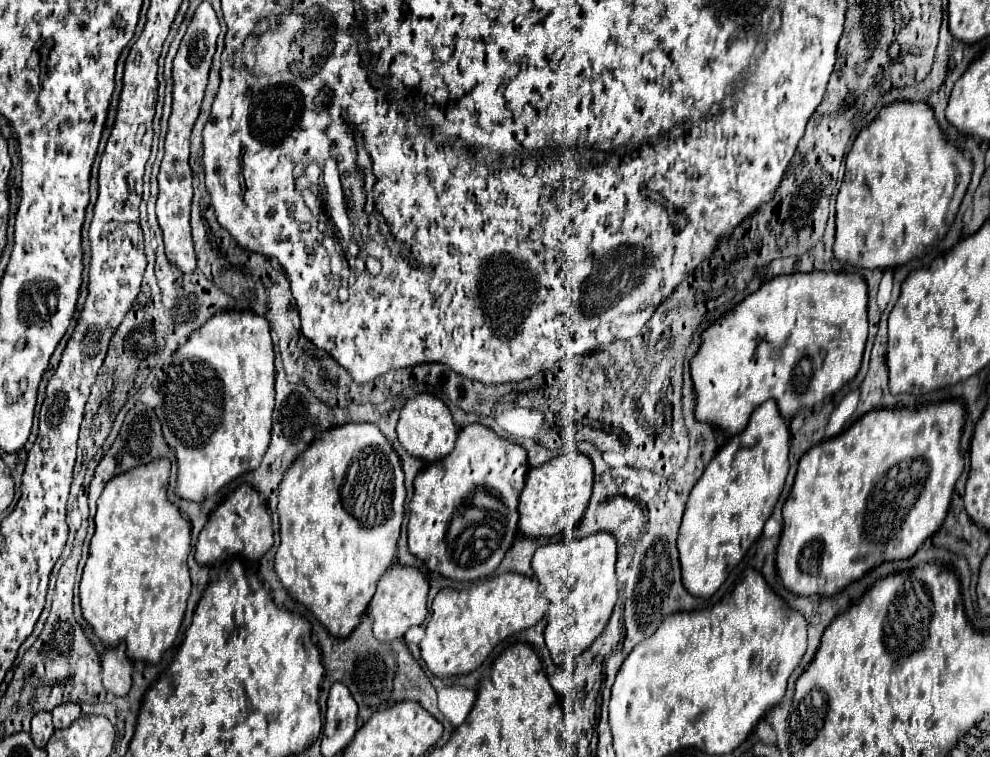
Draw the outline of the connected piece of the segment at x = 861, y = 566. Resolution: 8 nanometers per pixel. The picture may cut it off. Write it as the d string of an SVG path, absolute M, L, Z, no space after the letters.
M944 401L944 403L926 405L926 407L918 407L918 409L906 409L906 407L876 409L876 411L870 411L868 415L860 417L850 429L846 429L838 437L826 439L826 441L810 447L798 463L794 487L790 491L788 501L784 503L784 527L782 527L778 555L776 555L776 567L778 567L778 575L784 583L784 587L788 591L792 591L794 595L806 595L806 597L808 595L834 595L840 589L844 589L846 585L850 585L852 581L858 581L866 571L880 565L882 561L910 559L916 553L916 549L940 529L940 525L948 513L954 485L960 479L960 473L964 467L962 457L960 457L960 435L962 435L964 421L966 421L966 409L960 401Z

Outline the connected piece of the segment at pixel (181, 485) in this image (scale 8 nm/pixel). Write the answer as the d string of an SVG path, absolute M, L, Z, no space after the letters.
M254 311L216 313L216 315L212 315L212 319L208 319L208 323L204 323L204 327L196 329L190 335L190 339L176 351L176 355L172 355L172 365L164 373L166 373L164 381L160 383L162 403L156 405L156 415L162 423L162 433L164 433L166 443L176 451L176 459L178 459L178 487L176 487L176 493L186 501L200 503L200 501L212 497L218 489L228 485L238 475L256 469L260 465L266 449L268 449L270 427L272 427L272 409L274 409L274 353L272 353L272 339L270 339L270 323Z

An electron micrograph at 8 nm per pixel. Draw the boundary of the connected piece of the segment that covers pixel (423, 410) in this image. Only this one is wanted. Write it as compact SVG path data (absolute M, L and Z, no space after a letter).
M418 393L418 395L410 397L406 401L404 409L400 411L396 433L398 433L400 445L412 457L426 459L426 461L438 461L438 459L444 459L454 449L458 429L456 429L456 425L452 421L450 409L444 405L442 399L438 399L432 393Z

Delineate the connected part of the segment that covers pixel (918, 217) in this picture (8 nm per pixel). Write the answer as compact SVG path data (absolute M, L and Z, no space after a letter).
M896 101L882 107L870 125L858 133L846 157L846 175L836 197L836 259L866 269L888 269L924 255L954 223L960 201L972 179L972 169L970 155L942 133L928 103Z

